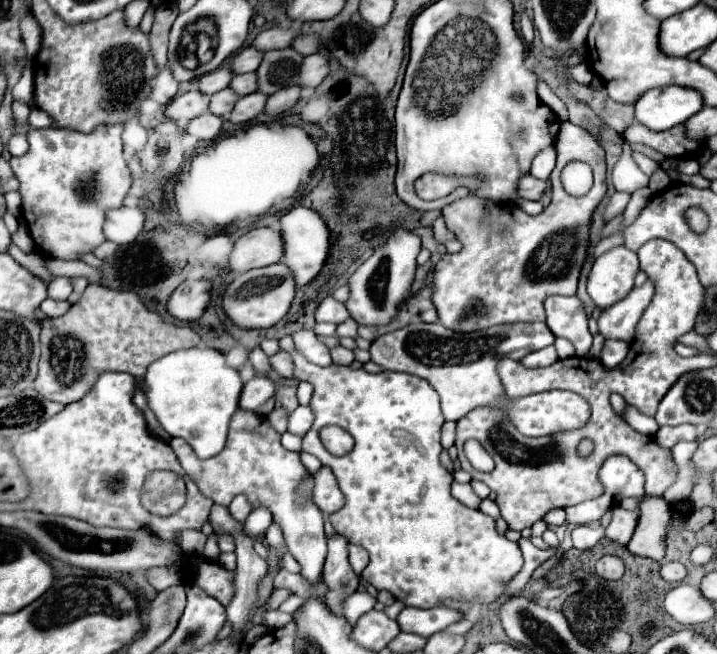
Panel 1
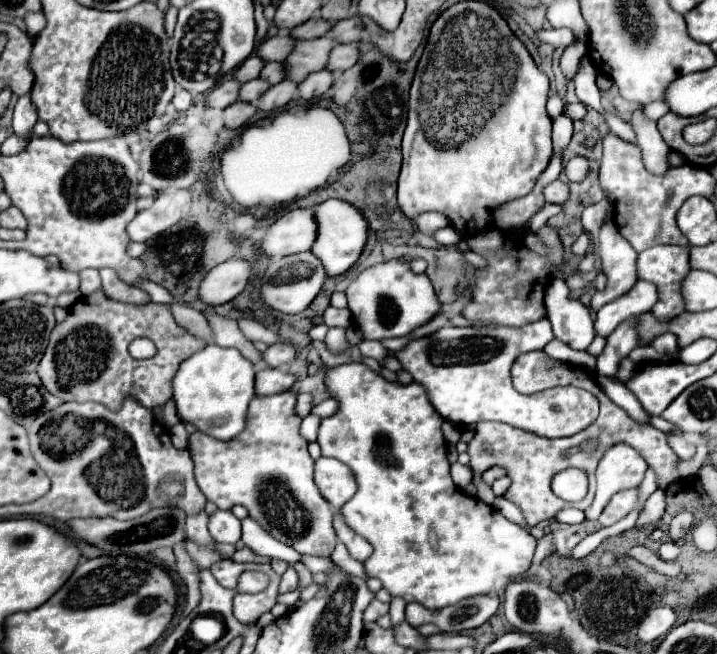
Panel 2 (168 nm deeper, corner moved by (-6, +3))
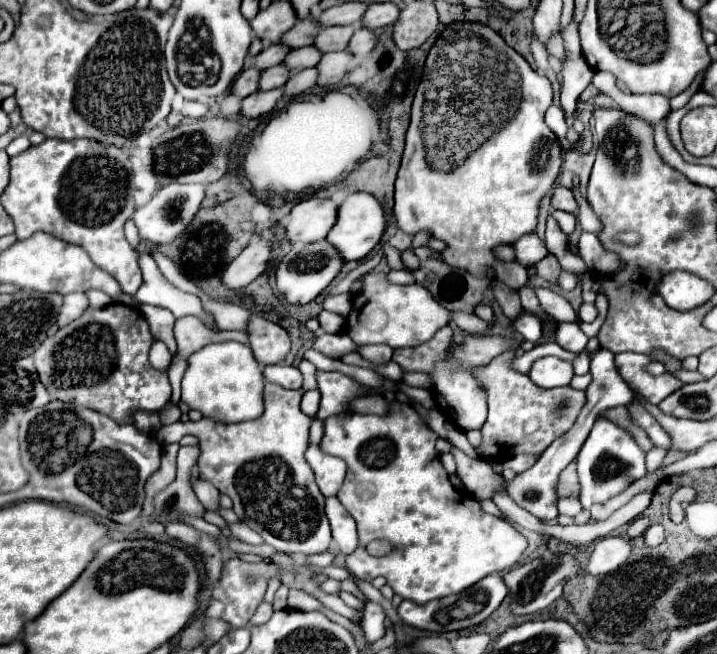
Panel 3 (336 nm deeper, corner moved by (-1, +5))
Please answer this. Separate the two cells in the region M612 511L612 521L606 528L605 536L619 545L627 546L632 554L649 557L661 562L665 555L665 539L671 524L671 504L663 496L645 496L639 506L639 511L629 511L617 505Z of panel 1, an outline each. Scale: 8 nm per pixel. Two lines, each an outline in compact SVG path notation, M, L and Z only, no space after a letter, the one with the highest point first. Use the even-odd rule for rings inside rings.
M645 496L639 506L637 528L627 549L632 554L661 562L671 518L671 504L667 504L663 496Z
M617 505L612 511L612 521L606 528L605 536L619 545L627 546L637 528L639 511L629 511Z

